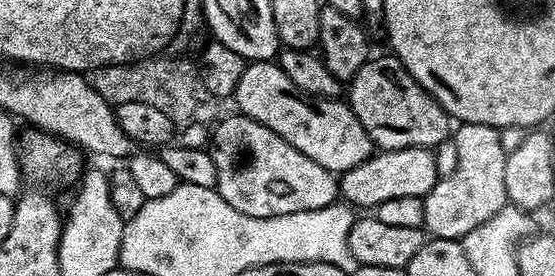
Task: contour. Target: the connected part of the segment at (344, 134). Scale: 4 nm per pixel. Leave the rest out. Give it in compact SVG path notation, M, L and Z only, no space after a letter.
M274 60L253 61L241 75L241 83L237 83L233 101L239 104L238 112L245 117L252 117L257 123L269 127L285 143L297 147L313 163L321 163L331 173L342 175L365 163L373 152L371 136L361 127L361 119L351 109L346 100L321 99L313 95L305 95L301 87L296 87L281 71Z

